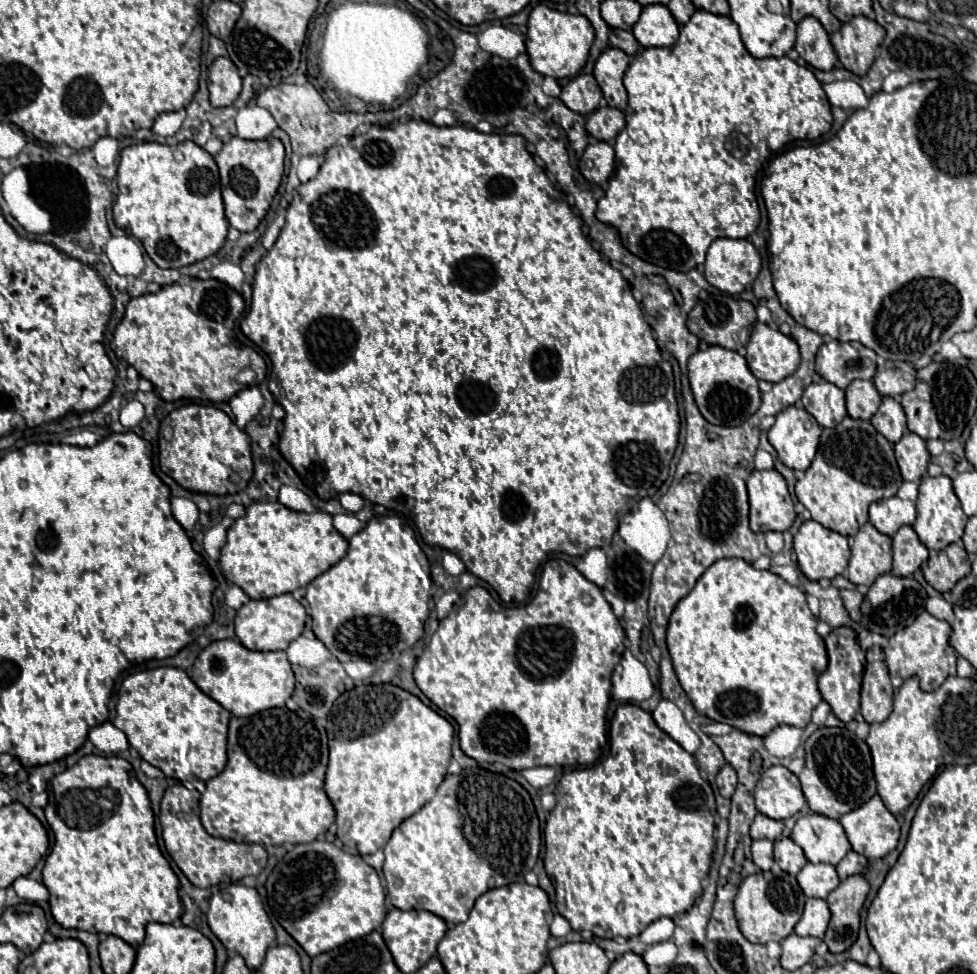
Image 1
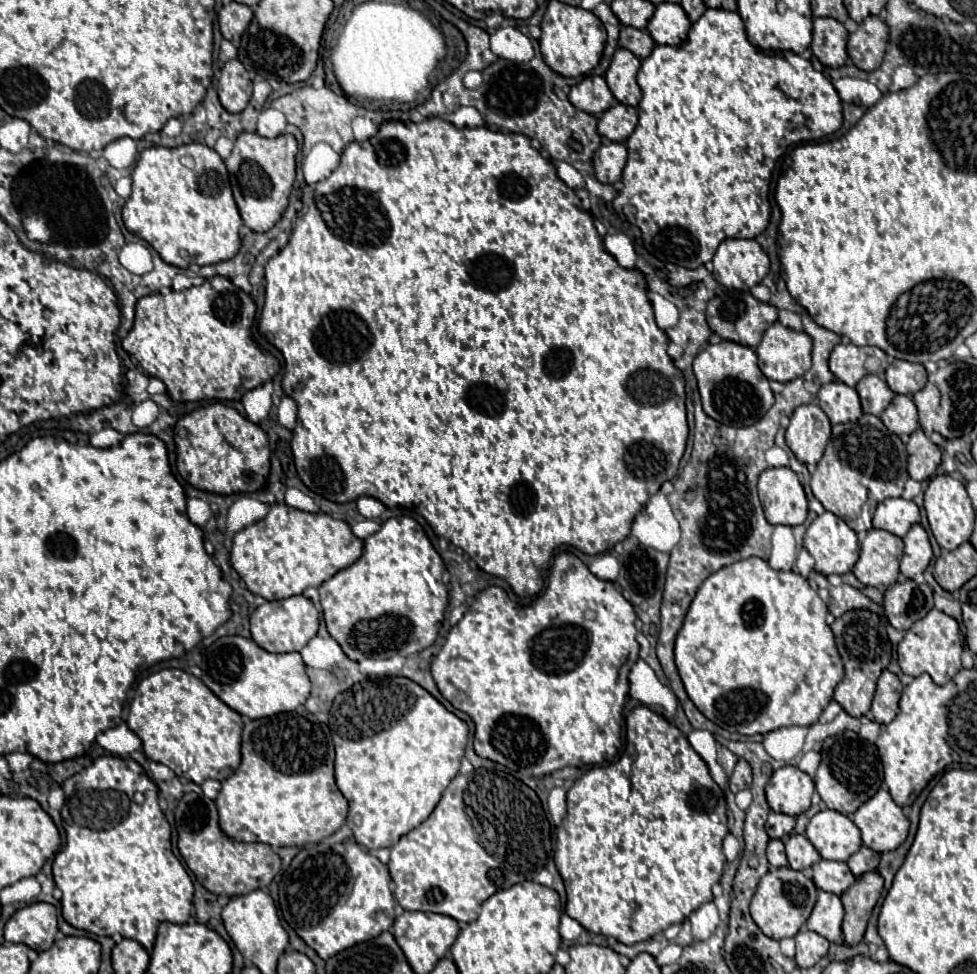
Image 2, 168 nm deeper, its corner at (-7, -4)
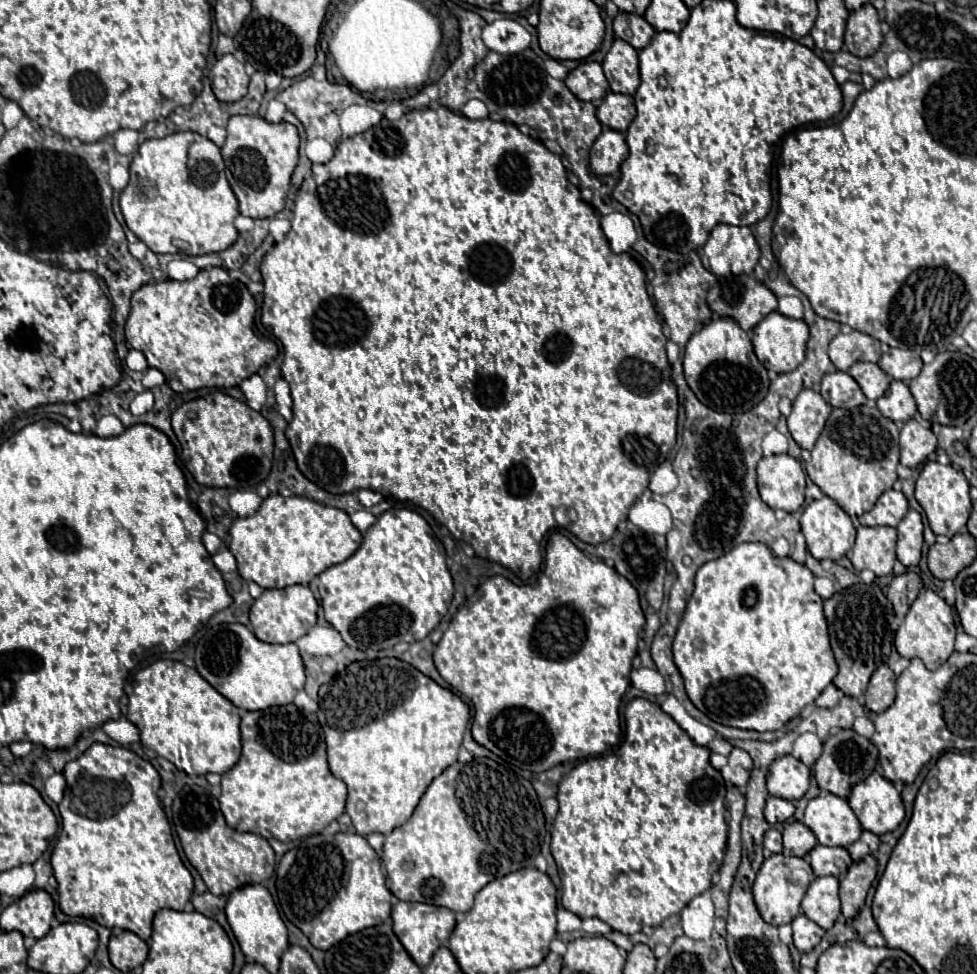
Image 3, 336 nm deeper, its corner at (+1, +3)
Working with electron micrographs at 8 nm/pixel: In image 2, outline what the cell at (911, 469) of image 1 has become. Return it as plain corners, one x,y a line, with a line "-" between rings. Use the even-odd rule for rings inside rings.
916,430
914,434
910,434
906,448
908,448
910,478
914,478
918,482
932,478
936,474
936,468
942,458
940,448
922,430

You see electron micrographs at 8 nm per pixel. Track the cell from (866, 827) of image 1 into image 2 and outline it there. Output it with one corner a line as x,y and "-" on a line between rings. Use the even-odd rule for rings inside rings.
884,788
862,804
852,814
852,820
862,832
862,842
878,852
896,850
906,840
910,828
910,820

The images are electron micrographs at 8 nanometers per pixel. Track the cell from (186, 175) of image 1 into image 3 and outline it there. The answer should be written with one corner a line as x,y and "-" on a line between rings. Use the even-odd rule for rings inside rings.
192,131
148,139
140,145
130,163
130,183
120,193
120,209
128,229
154,253
206,255
228,249
238,239
238,231
234,227
238,201
226,181
220,149
210,139

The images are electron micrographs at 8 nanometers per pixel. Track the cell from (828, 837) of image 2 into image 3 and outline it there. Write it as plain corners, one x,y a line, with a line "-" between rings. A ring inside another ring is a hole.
826,791
808,803
802,823
816,835
820,845
828,847
848,847
862,833
848,801

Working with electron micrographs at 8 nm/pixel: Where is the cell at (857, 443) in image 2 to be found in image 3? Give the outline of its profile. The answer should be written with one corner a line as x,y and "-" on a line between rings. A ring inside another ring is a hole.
874,405
832,409
824,431
814,445
812,459
806,463
806,473
840,509
850,517
860,517
874,507
884,491
892,489
898,479
898,457
898,427
894,421
882,417

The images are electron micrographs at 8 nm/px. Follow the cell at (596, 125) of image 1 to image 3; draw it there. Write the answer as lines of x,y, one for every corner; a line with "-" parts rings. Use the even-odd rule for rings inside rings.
606,93
602,103
596,109
596,117
602,125
624,133
630,125
630,121
636,115
634,99
630,95
620,95
620,93

